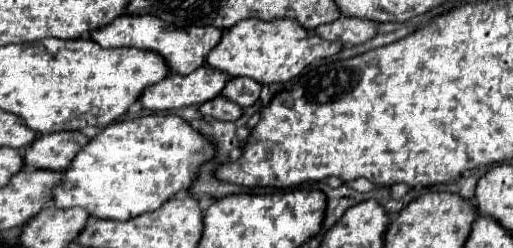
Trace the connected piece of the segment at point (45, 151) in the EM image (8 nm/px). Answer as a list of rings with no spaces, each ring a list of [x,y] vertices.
[[[53,132],[47,136],[39,134],[25,150],[25,168],[65,170],[87,142],[89,138],[81,132]]]

